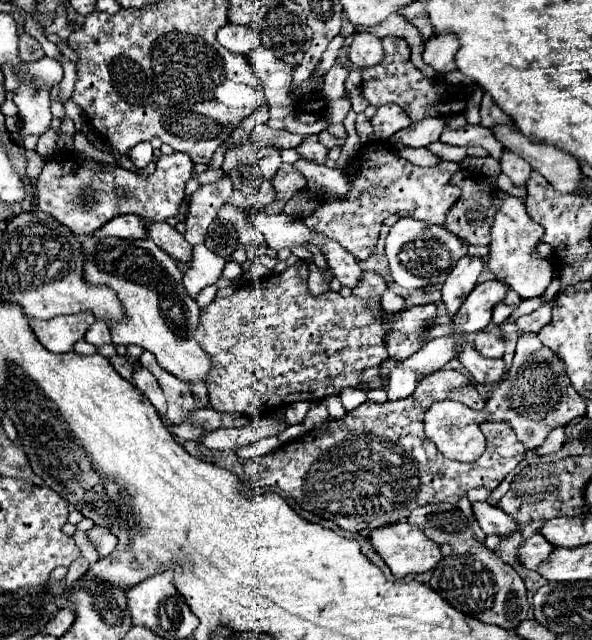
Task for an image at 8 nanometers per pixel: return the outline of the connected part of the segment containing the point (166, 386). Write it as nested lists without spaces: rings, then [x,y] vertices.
[[[143,352],[139,358],[139,364],[147,370],[151,370],[167,398],[169,410],[167,410],[167,420],[171,424],[183,422],[193,410],[209,406],[209,396],[207,396],[207,386],[203,382],[199,384],[185,384],[177,380],[175,376],[163,372],[163,368],[157,364],[155,356],[151,352]]]

